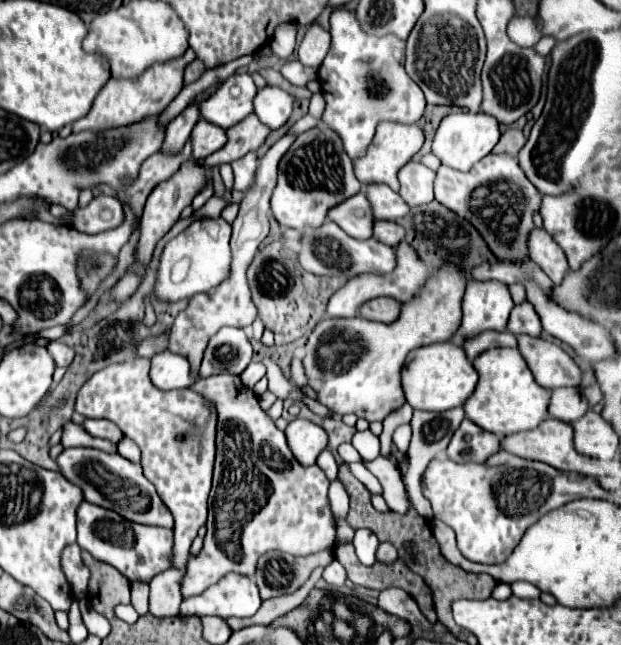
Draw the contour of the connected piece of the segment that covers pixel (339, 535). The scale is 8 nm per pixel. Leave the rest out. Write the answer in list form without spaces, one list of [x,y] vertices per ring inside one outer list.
[[[346,516],[342,518],[336,518],[336,548],[342,546],[342,544],[352,544],[354,542],[354,528],[348,524]]]

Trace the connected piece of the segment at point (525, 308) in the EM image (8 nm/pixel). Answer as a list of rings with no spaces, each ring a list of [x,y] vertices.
[[[524,302],[520,306],[514,306],[514,310],[510,314],[510,320],[508,320],[508,332],[514,334],[514,336],[520,336],[520,334],[540,336],[542,326],[540,326],[538,314],[534,312],[534,308],[528,302]]]

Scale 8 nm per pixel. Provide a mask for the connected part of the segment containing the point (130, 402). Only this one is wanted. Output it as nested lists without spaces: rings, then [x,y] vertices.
[[[132,360],[110,364],[96,372],[78,392],[76,412],[86,418],[106,418],[142,450],[144,476],[158,488],[158,496],[174,516],[174,562],[172,568],[150,582],[150,614],[164,618],[178,614],[186,558],[198,528],[206,524],[206,500],[212,484],[218,414],[212,402],[194,390],[162,392],[148,378],[150,362]]]

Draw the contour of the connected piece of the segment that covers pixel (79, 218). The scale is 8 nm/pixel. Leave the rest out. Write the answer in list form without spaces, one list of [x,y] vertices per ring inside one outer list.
[[[94,198],[86,208],[74,210],[72,226],[84,234],[100,234],[122,222],[122,204],[116,198]]]

